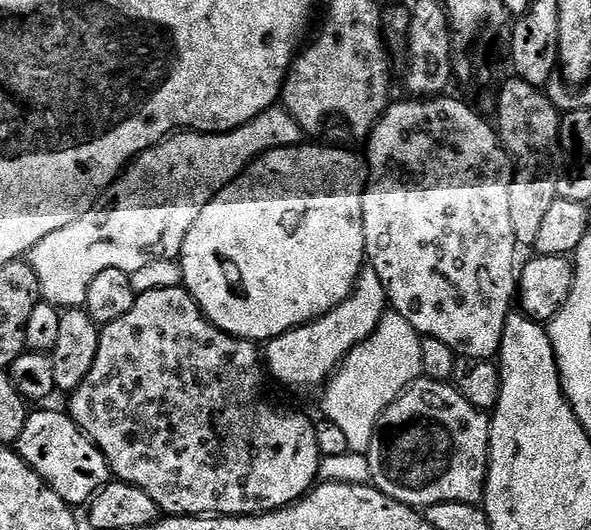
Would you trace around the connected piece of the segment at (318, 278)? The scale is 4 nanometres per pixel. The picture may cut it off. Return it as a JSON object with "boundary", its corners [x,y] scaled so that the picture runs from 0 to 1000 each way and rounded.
{"boundary":[[[535,266],[509,268],[497,277],[467,277],[460,285],[448,285],[438,300],[426,302],[420,317],[398,338],[394,345],[387,345],[384,353],[377,353],[364,372],[349,387],[349,394],[342,394],[342,402],[335,402],[335,417],[328,417],[328,425],[321,425],[321,440],[315,440],[315,455],[305,472],[303,498],[308,508],[308,523],[311,525],[308,540],[323,553],[332,574],[338,577],[342,592],[354,602],[369,621],[376,621],[386,632],[399,632],[404,640],[416,640],[421,643],[452,643],[457,640],[469,640],[477,628],[484,628],[499,617],[518,613],[525,606],[531,606],[538,598],[545,598],[552,591],[558,591],[558,583],[565,583],[572,575],[579,575],[579,568],[585,568],[585,560],[592,560],[592,553],[602,536],[602,525],[609,521],[609,513],[619,502],[619,483],[616,479],[616,419],[613,417],[613,372],[616,370],[616,357],[619,351],[619,315],[609,300],[596,285],[587,285],[582,277],[540,277]]]}

